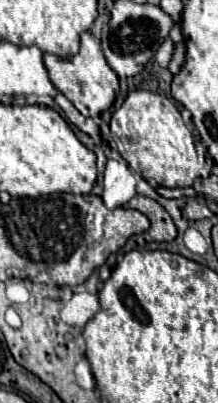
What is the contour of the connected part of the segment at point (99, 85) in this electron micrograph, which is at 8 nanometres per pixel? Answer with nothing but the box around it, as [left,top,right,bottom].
[44,31,118,117]

